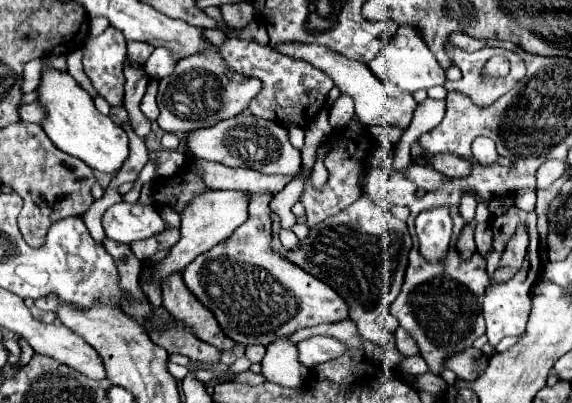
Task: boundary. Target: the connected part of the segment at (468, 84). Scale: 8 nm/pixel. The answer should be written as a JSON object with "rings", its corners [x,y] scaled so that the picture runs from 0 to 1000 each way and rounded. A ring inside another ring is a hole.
{"rings":[[[783,104],[783,127],[780,127],[780,132],[783,132],[783,141],[790,146],[790,156],[801,161],[801,171],[808,176],[808,196],[804,196],[804,201],[783,201],[783,206],[780,206],[780,221],[783,221],[783,226],[804,226],[804,231],[822,236],[832,261],[857,261],[857,256],[864,256],[871,241],[878,241],[888,221],[895,221],[895,216],[902,211],[902,201],[909,201],[920,184],[918,156],[907,136],[878,119],[848,117],[832,129],[820,132],[804,119],[792,117]],[[876,124],[879,124],[879,134],[885,134],[892,146],[892,186],[881,191],[881,196],[846,189],[843,176],[850,154],[867,134],[874,134]]]}

